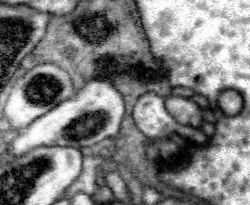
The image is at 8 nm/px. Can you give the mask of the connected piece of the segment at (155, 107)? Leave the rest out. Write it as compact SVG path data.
M147 92L137 100L133 108L133 118L137 128L153 142L165 140L169 134L179 134L197 146L209 142L209 138L201 130L175 122L175 118L165 108L165 98L155 92Z

